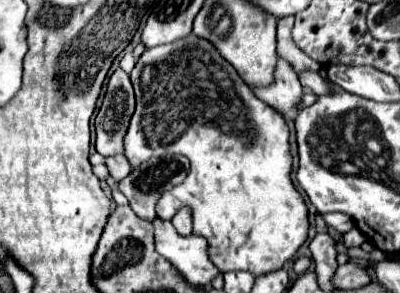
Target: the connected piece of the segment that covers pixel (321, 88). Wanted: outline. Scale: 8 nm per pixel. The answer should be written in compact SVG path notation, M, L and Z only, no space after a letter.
M303 71L299 75L299 81L303 87L309 87L315 95L323 95L323 93L329 93L329 87L327 83L319 77L319 73L313 73L313 71Z

